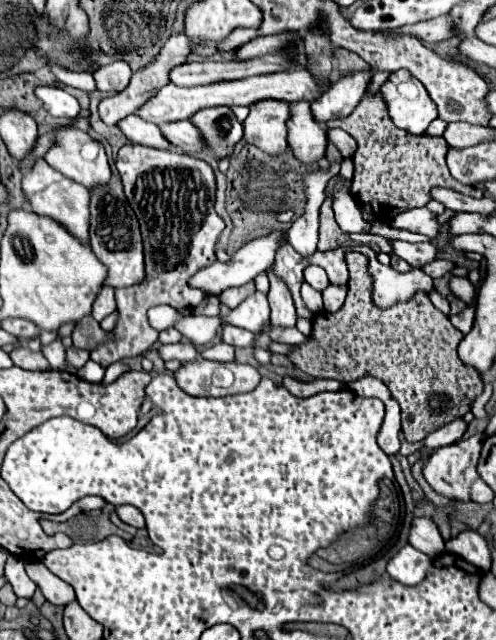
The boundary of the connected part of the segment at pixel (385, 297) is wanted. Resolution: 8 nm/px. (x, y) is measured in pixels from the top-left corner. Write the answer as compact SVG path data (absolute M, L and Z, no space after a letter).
M365 244L361 254L365 254L369 260L367 272L373 278L371 298L377 308L389 308L393 304L409 300L415 292L431 292L431 278L421 270L411 270L403 274L395 272L391 266L383 266L377 260L377 254Z

